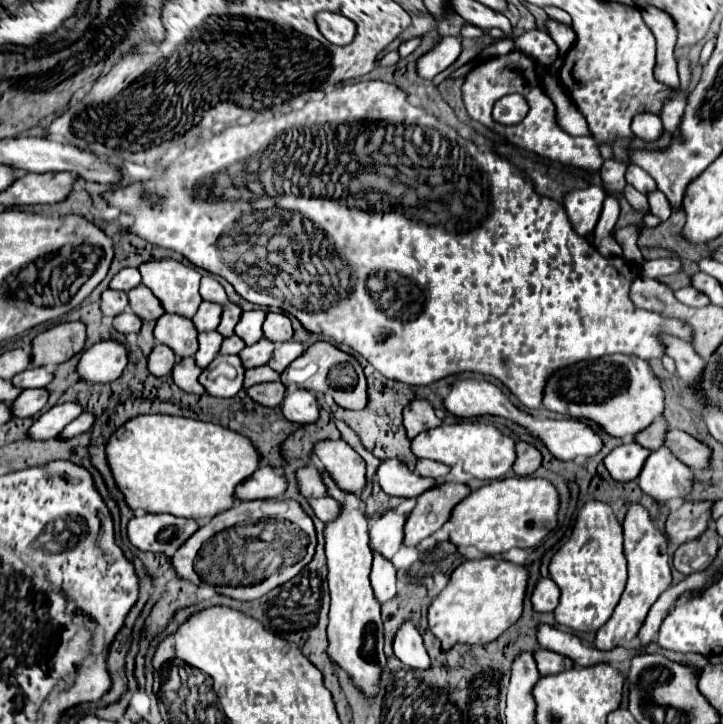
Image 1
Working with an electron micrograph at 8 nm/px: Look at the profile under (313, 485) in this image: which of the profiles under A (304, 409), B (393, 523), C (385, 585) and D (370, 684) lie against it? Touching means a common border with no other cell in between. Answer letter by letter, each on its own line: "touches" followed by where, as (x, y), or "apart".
A: apart
B: apart
C: apart
D: touches (321, 480)

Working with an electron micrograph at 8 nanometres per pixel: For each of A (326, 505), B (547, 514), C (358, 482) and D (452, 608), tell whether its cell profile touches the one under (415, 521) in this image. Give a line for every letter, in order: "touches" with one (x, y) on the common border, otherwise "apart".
A: apart
B: touches (459, 502)
C: apart
D: apart

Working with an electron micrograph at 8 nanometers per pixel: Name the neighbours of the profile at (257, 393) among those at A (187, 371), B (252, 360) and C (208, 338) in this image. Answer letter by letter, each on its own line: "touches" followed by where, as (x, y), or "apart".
A: apart
B: apart
C: apart

